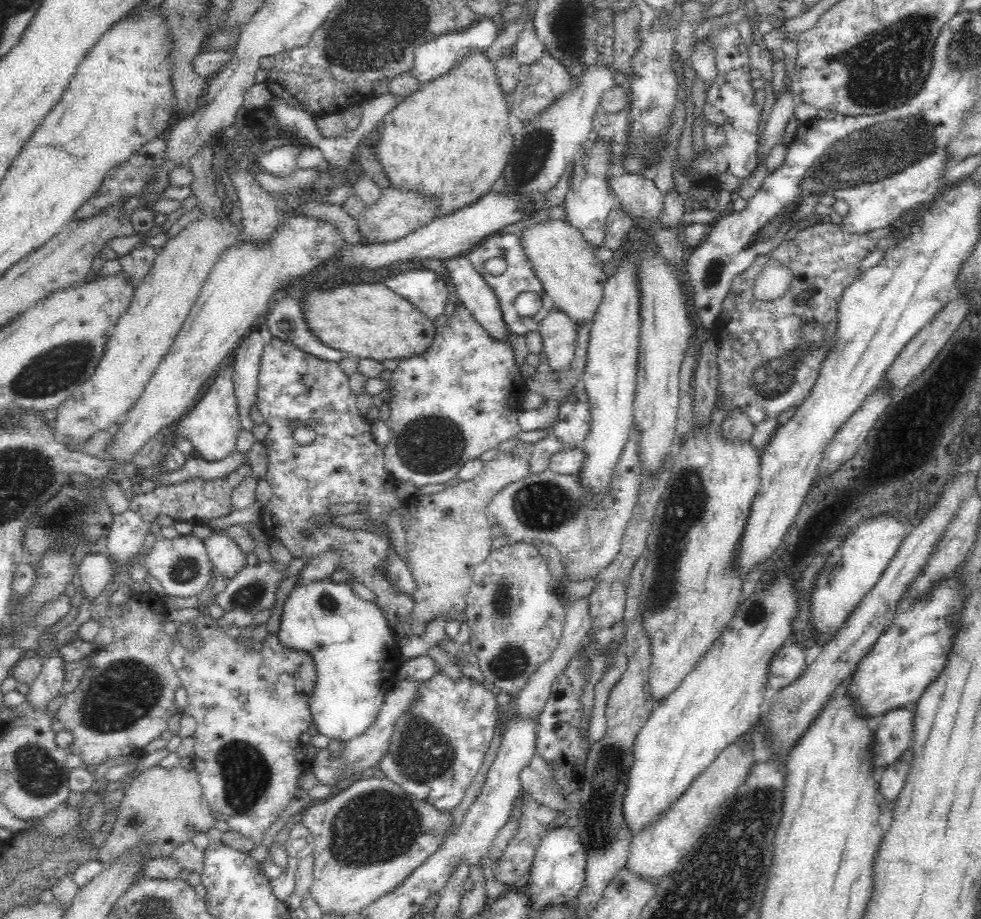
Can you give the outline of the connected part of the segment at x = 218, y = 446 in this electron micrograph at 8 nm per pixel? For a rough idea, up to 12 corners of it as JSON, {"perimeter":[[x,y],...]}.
{"perimeter":[[222,366],[175,424],[190,456],[214,462],[241,431],[234,367]]}

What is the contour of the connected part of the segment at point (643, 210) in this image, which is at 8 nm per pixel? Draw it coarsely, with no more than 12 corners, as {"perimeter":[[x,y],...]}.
{"perimeter":[[619,169],[609,183],[623,209],[659,222],[664,197],[652,178]]}

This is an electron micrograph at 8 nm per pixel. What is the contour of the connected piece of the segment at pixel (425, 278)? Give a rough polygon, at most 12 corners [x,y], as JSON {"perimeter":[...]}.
{"perimeter":[[405,265],[382,282],[432,322],[449,304],[442,278]]}

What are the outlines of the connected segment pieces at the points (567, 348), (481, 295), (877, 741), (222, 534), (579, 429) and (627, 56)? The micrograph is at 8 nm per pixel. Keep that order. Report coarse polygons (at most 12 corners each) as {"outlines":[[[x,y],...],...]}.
{"outlines":[[[554,308],[539,331],[551,370],[573,363],[578,331]],[[467,252],[442,260],[461,305],[508,340],[496,294]],[[913,707],[888,710],[874,733],[873,765],[913,744]],[[226,529],[203,542],[216,574],[230,580],[245,556]],[[588,400],[558,404],[550,430],[564,449],[582,445],[590,424]],[[633,2],[614,17],[614,61],[631,74],[642,12]]]}

